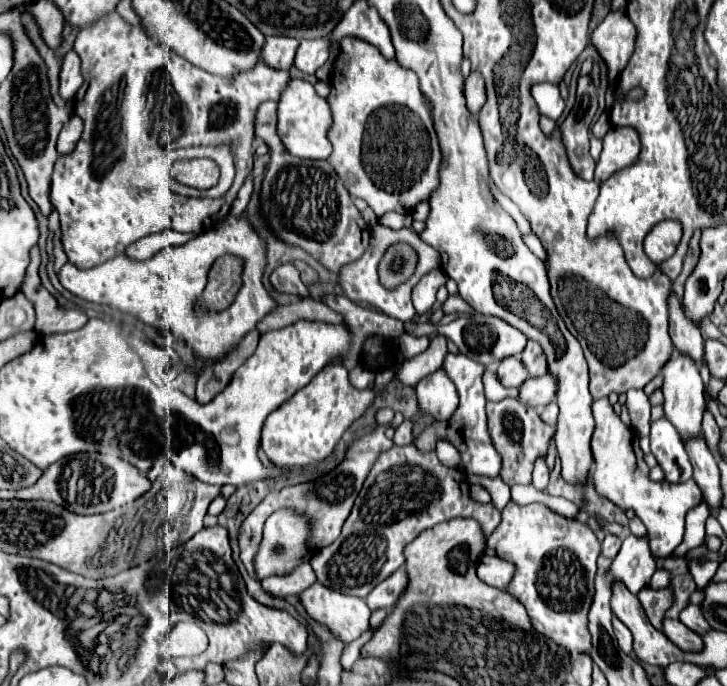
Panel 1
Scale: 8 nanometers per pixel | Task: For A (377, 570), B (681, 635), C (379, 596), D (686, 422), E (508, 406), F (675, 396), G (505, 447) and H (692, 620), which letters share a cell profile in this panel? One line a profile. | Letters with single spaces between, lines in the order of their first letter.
A
B
C
D F
E G
H

